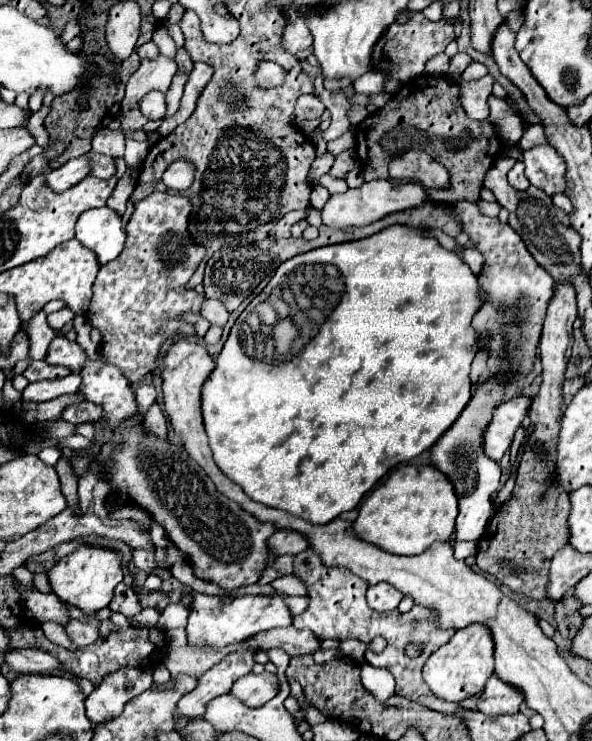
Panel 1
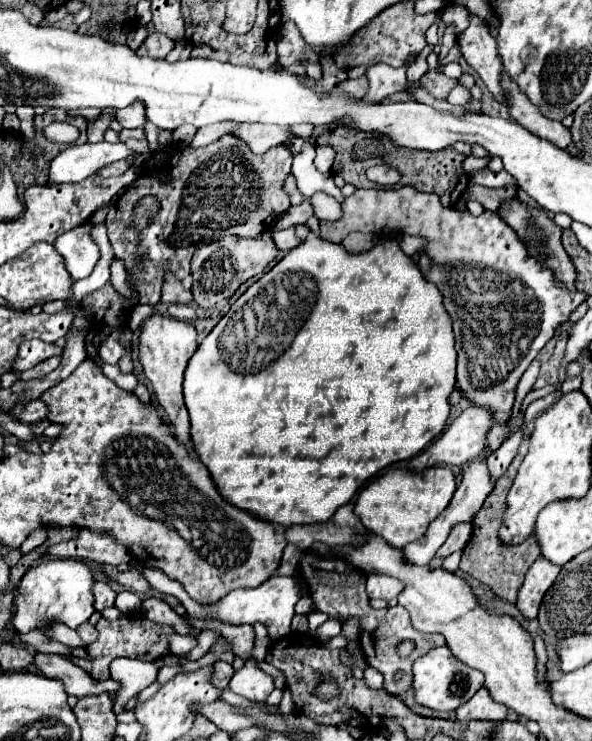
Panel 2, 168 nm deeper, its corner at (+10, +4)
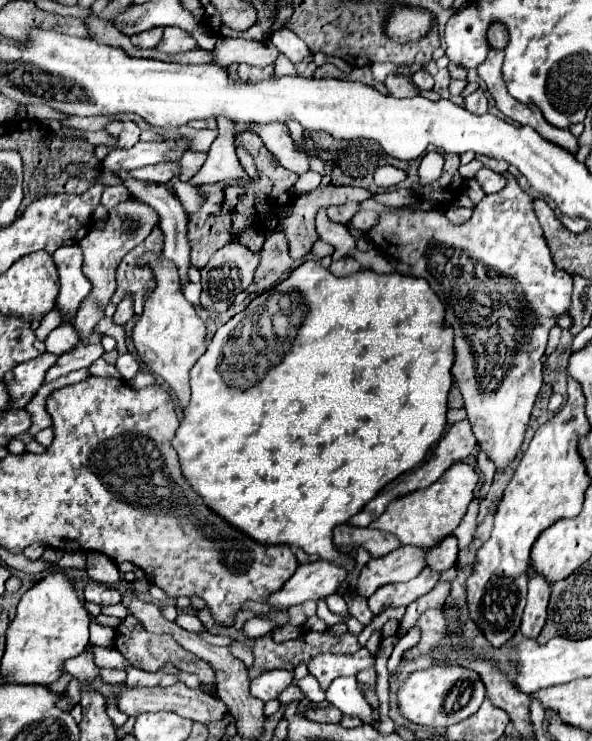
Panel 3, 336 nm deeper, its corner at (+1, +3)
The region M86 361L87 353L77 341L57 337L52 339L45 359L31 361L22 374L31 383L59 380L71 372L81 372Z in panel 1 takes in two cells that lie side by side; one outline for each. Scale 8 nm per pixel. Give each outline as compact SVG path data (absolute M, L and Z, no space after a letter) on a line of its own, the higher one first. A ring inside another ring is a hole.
M62 336L52 339L44 361L50 365L63 365L71 372L77 373L81 372L88 357L85 349L77 341L70 341Z
M43 359L31 361L23 370L22 374L31 383L48 380L54 381L62 379L71 373L68 367L63 365L50 365Z

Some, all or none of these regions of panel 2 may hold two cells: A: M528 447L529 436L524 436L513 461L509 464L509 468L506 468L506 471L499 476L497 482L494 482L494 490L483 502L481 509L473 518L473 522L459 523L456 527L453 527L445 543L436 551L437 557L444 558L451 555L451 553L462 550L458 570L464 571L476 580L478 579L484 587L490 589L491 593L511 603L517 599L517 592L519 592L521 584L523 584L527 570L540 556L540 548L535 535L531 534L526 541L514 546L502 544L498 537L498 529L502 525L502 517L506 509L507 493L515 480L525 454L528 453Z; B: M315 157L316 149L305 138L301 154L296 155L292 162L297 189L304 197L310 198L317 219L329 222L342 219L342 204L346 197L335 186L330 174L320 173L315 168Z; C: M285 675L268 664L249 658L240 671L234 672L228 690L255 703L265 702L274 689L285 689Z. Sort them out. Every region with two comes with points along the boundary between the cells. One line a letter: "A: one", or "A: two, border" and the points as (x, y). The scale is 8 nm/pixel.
A: two, border (471, 523), (470, 539), (463, 549)
B: two, border (309, 197), (317, 192), (325, 192), (341, 204)
C: two, border (256, 662), (255, 664), (259, 668), (272, 677), (276, 688)

